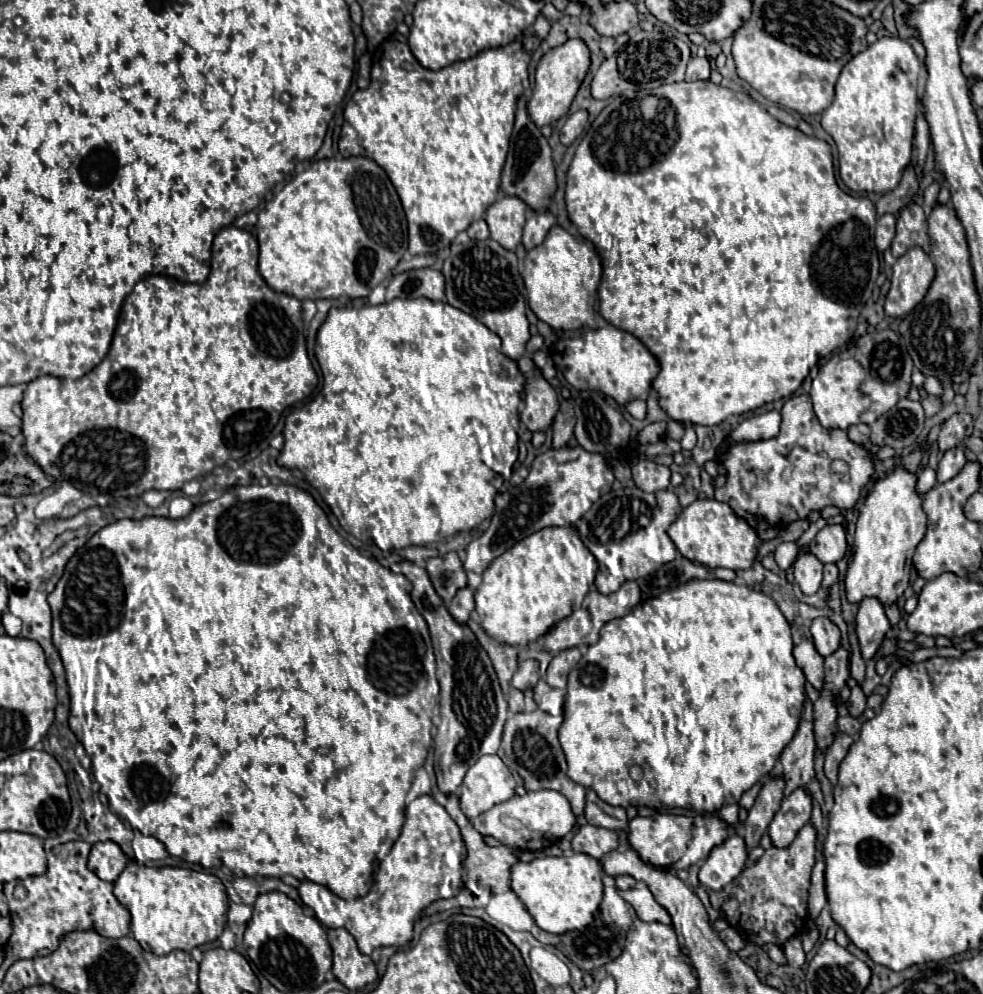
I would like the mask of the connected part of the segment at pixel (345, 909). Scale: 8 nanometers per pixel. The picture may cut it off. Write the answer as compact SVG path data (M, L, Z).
M421 795L417 799L413 799L407 809L405 809L405 823L401 829L399 839L395 841L395 845L391 847L391 851L387 853L387 857L379 863L375 881L369 889L369 893L365 897L361 897L359 901L345 901L339 899L335 893L331 893L327 887L317 885L313 881L303 881L299 887L299 897L301 901L311 907L315 911L315 917L319 919L319 923L323 923L329 929L347 929L357 945L359 951L365 955L371 955L373 949L377 947L385 947L385 945L393 945L393 947L405 947L411 937L413 937L413 923L417 919L417 915L431 905L437 899L443 899L441 895L441 883L443 883L443 871L455 871L455 895L461 891L463 887L463 877L465 877L465 843L461 839L461 833L457 829L457 823L447 815L447 811L433 799L433 795Z

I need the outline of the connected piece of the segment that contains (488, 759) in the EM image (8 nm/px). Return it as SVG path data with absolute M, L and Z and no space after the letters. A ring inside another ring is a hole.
M483 755L467 771L459 787L461 809L467 817L477 817L513 795L515 779L497 755Z

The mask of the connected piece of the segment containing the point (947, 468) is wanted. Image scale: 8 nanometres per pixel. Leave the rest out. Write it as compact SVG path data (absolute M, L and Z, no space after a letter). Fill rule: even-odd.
M959 447L949 449L941 461L939 461L939 469L937 469L937 483L945 483L949 479L953 479L963 467L965 467L967 459L963 455L963 451Z

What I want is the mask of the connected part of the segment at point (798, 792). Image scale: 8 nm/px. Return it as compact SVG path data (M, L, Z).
M799 787L783 799L781 809L775 813L769 825L769 837L773 847L787 849L799 829L811 819L811 797Z

